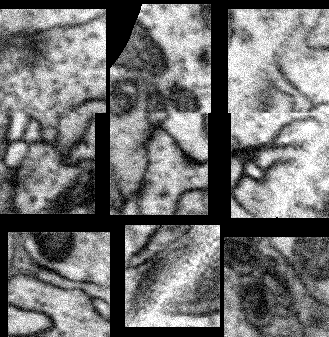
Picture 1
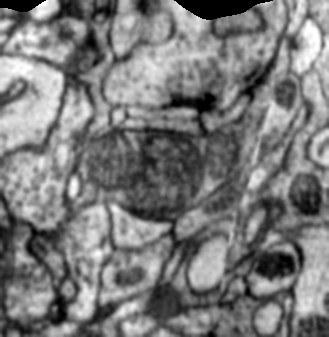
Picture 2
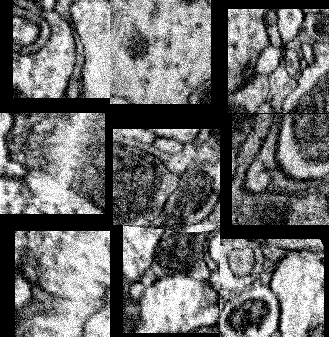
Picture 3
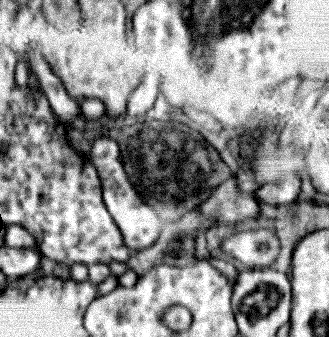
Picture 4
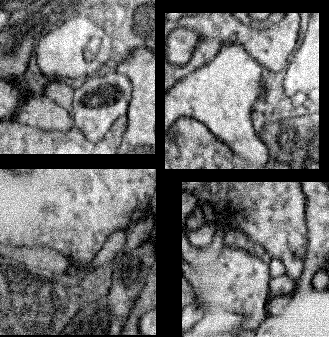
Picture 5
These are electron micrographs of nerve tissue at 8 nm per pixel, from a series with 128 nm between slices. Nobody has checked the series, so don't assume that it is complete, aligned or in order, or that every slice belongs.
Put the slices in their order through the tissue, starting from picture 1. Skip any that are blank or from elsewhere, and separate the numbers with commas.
1, 4, 3, 5, 2

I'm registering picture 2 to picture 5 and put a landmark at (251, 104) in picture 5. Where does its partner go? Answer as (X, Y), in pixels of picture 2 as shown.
(62, 128)

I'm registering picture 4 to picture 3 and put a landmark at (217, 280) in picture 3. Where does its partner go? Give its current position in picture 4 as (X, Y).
(219, 278)

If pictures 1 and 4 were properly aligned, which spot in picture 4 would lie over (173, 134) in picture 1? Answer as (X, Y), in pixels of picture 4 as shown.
(228, 273)

